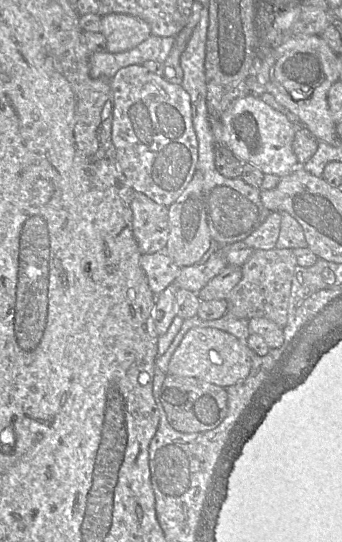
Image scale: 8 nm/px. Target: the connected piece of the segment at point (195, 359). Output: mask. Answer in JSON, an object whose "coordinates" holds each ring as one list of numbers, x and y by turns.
{"coordinates":[[193,327,188,330,171,356,168,373,195,377,226,388,246,378,250,368,251,360,237,337,216,328]]}

